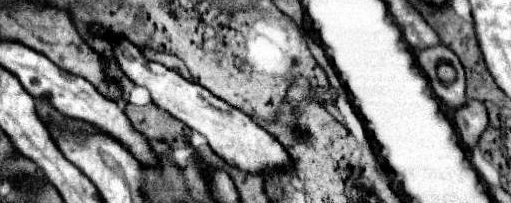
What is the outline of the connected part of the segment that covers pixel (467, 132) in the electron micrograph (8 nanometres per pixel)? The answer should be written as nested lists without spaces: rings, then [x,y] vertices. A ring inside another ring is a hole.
[[[473,100],[467,102],[463,108],[455,110],[455,126],[457,132],[467,146],[467,150],[473,150],[479,144],[481,134],[487,130],[487,110],[481,102]]]

